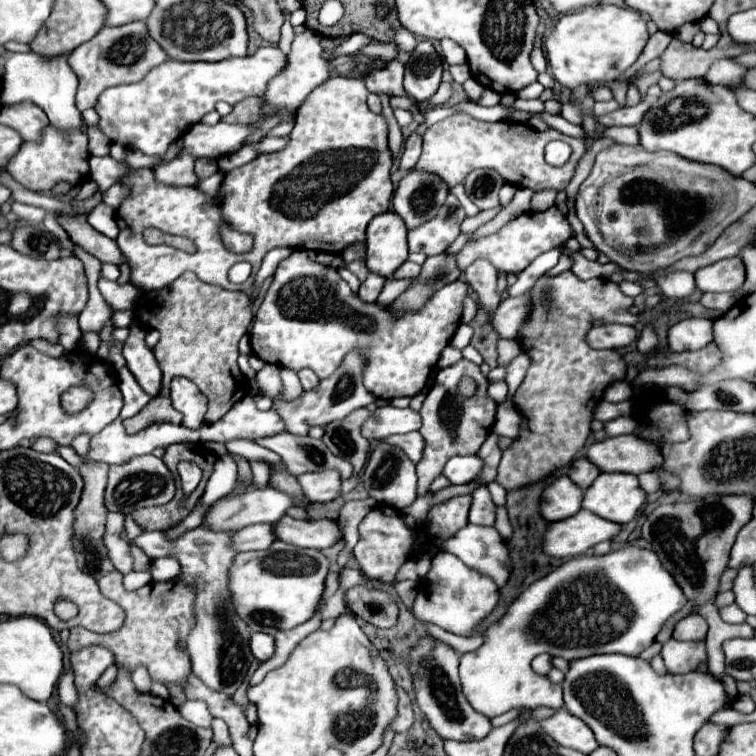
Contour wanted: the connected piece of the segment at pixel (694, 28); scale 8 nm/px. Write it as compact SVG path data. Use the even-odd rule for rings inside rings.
M694 22L694 24L684 24L684 26L676 32L676 38L684 40L684 42L692 42L692 38L694 38L696 32L700 32L700 26L698 26L696 22Z

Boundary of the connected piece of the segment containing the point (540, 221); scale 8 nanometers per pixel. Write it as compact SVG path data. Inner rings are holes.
M556 206L544 210L544 212L528 212L520 214L518 218L510 220L504 228L500 228L496 234L466 242L466 246L458 252L458 268L464 270L478 258L486 258L492 262L492 266L500 272L522 272L536 256L560 248L568 238L572 238L572 226L568 222L568 216L562 214Z

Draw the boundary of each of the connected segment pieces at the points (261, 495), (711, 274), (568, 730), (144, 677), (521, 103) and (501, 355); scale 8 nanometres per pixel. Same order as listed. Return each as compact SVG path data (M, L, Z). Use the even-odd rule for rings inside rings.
M266 486L262 490L254 488L250 492L244 492L244 494L238 494L238 496L224 496L222 500L218 500L216 504L210 506L210 510L206 512L204 516L204 526L210 528L210 530L240 530L244 526L250 526L250 524L274 524L278 522L288 508L296 506L294 500L290 496L286 496L284 492L272 488L272 486Z
M738 256L724 258L694 274L694 282L702 292L734 292L744 284L744 264Z
M564 708L558 710L552 718L542 720L540 728L546 730L548 736L554 738L558 744L580 750L584 754L590 754L594 748L598 748L594 732L580 718L572 716Z
M142 666L136 668L136 670L132 672L132 682L134 682L134 686L136 686L136 690L138 690L140 694L150 694L150 692L152 692L152 680L150 680L146 668L142 668Z
M516 98L516 102L512 104L512 108L518 108L518 110L526 110L526 112L538 114L538 112L544 110L544 102L542 102L542 100L520 100L520 98Z
M503 339L498 341L498 365L508 365L516 356L522 352L522 348L517 340Z

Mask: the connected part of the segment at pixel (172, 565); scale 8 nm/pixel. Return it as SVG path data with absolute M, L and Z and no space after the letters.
M168 556L156 558L156 560L152 560L150 572L152 572L154 580L172 580L180 574L180 564L174 558L168 558Z

